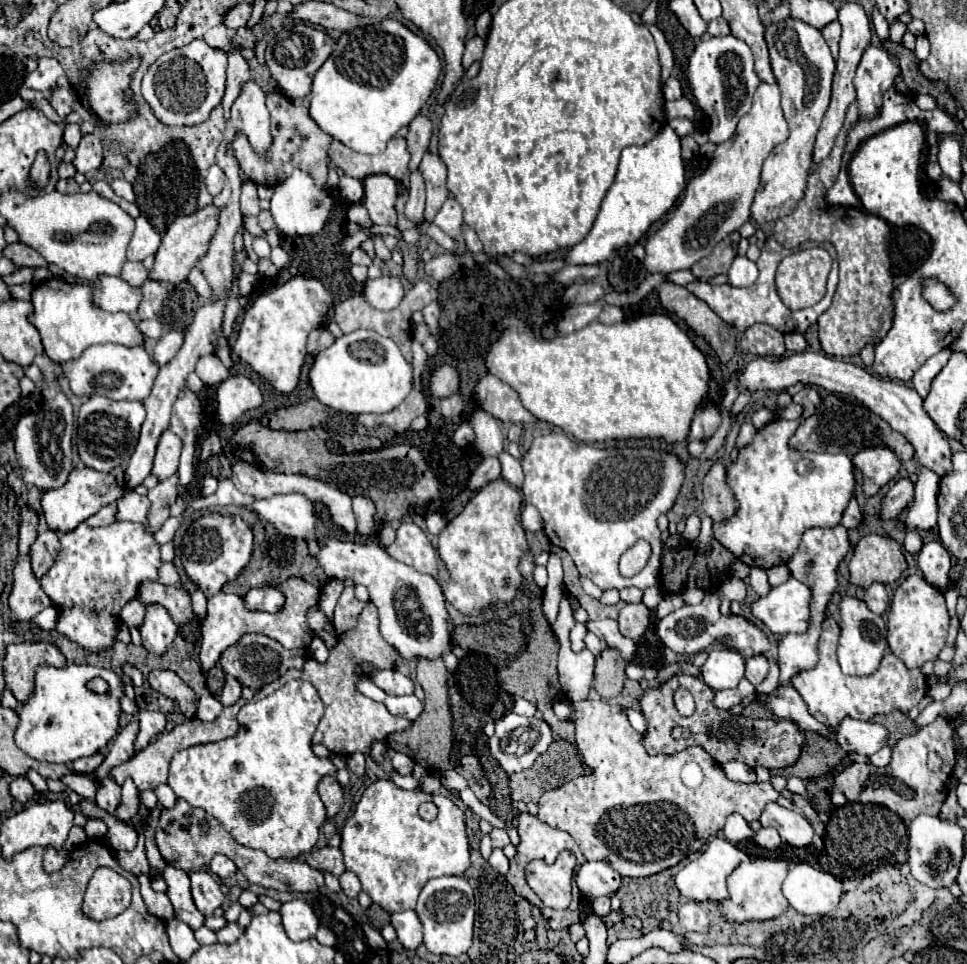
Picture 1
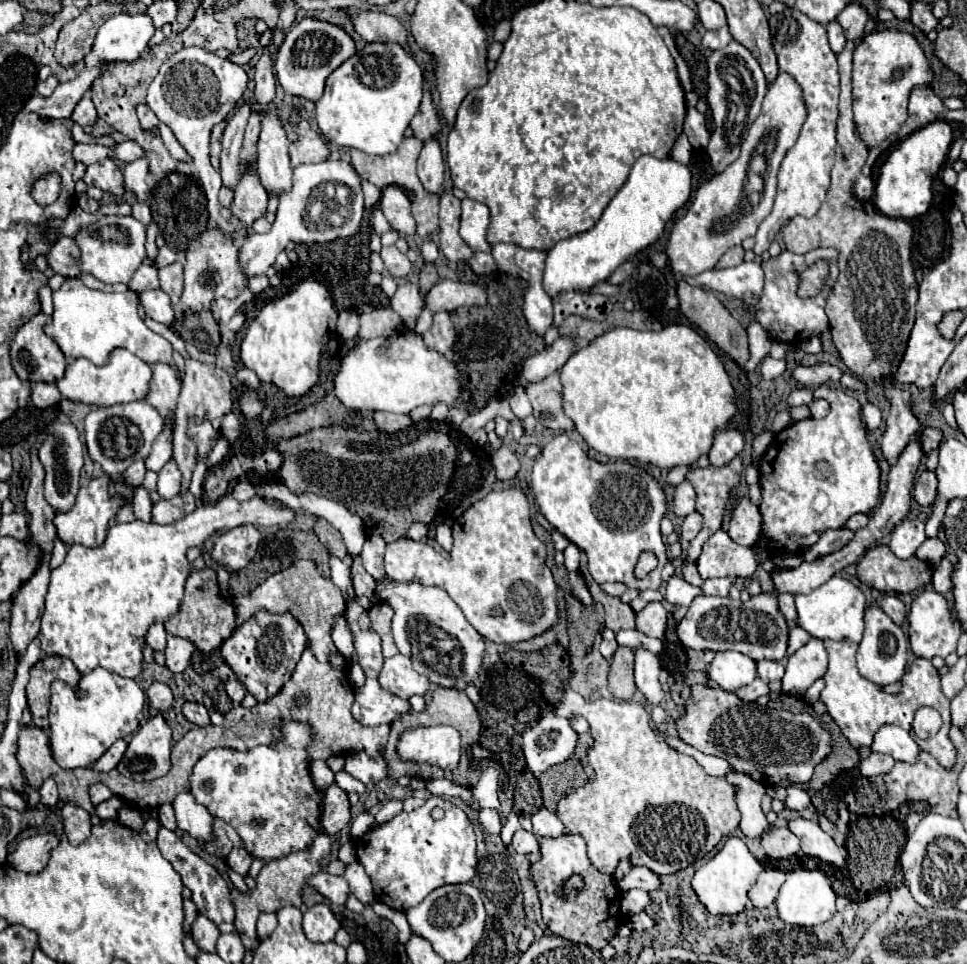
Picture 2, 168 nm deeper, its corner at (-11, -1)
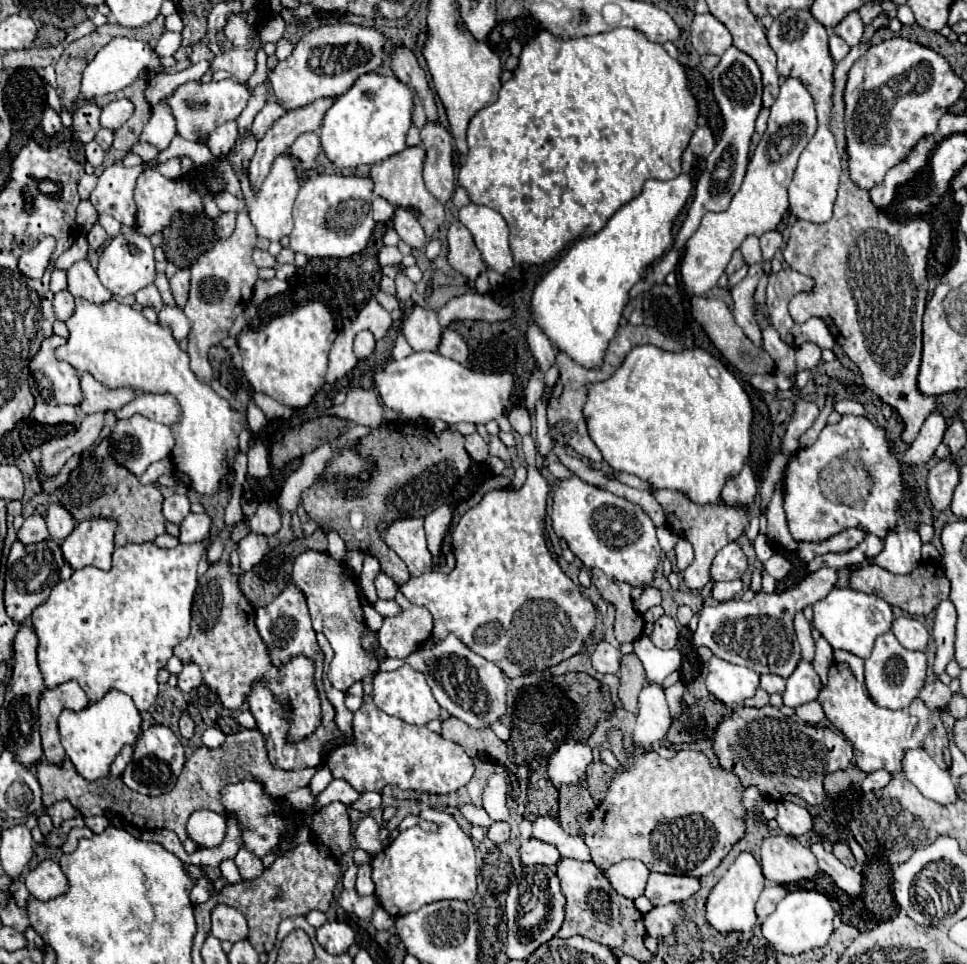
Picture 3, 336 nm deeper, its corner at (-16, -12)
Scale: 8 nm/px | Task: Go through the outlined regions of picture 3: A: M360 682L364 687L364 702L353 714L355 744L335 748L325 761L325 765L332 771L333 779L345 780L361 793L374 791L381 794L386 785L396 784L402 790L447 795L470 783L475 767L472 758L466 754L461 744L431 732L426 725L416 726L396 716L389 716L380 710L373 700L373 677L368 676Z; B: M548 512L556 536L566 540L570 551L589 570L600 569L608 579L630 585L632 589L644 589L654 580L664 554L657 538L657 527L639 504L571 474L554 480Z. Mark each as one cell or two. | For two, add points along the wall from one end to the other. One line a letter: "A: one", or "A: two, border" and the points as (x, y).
A: one
B: one

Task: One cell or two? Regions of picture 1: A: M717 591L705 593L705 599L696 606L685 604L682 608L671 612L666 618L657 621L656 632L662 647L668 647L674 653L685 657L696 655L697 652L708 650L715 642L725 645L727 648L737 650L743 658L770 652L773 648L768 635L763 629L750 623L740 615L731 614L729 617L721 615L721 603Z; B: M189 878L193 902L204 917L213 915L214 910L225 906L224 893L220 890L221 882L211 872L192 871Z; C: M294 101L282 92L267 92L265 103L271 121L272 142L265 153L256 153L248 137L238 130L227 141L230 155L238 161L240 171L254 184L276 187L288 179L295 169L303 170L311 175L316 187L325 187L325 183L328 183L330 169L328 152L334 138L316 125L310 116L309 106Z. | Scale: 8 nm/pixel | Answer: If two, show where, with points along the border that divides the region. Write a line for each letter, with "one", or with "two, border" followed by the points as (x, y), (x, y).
A: one
B: one
C: one

